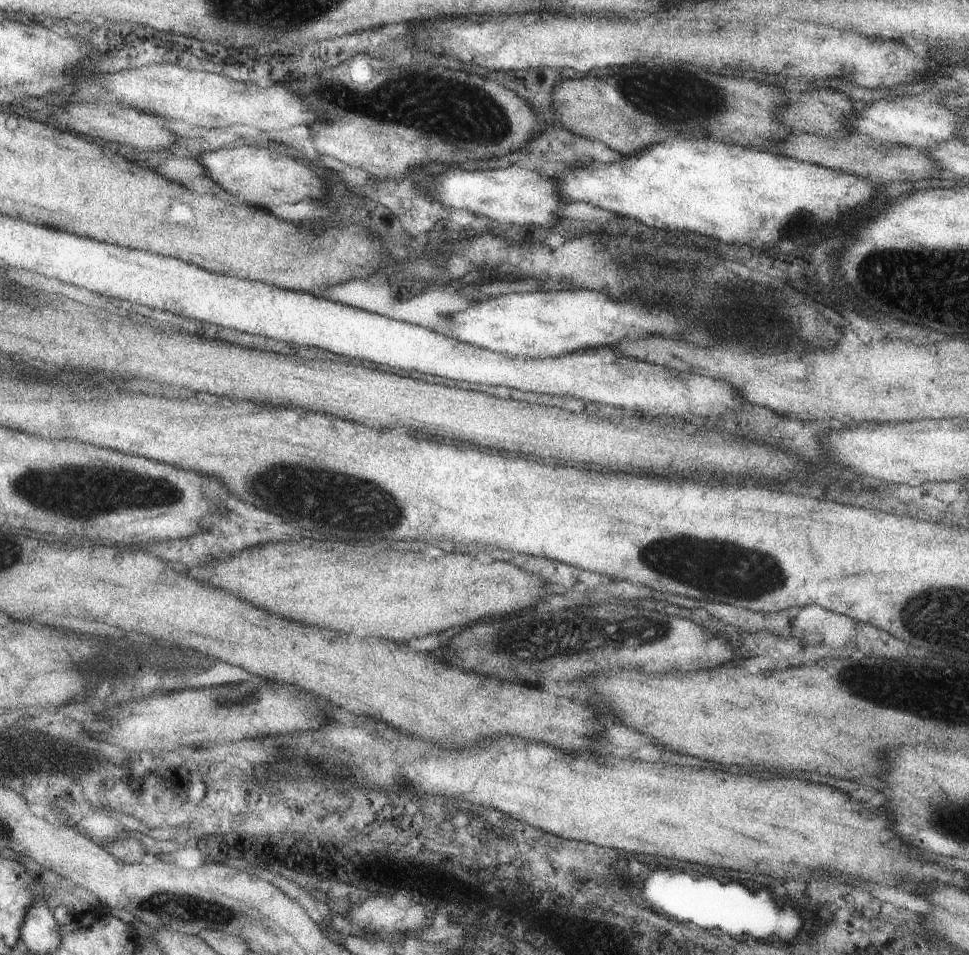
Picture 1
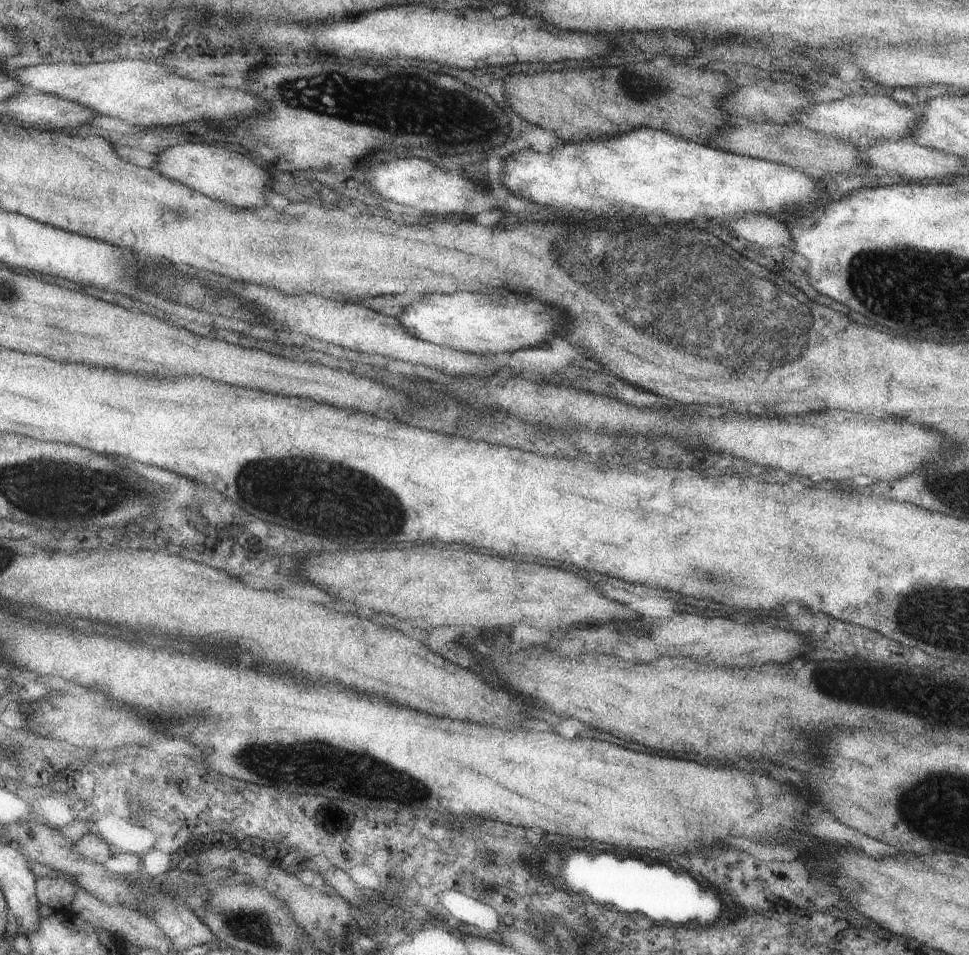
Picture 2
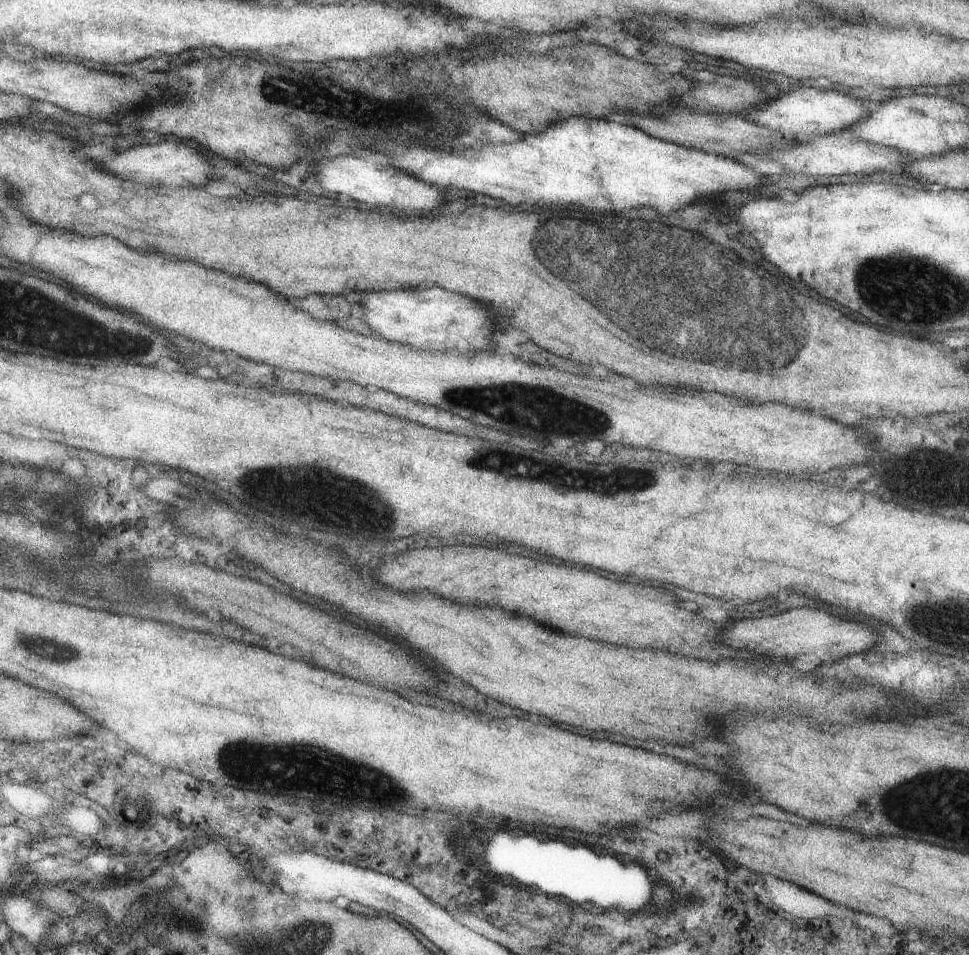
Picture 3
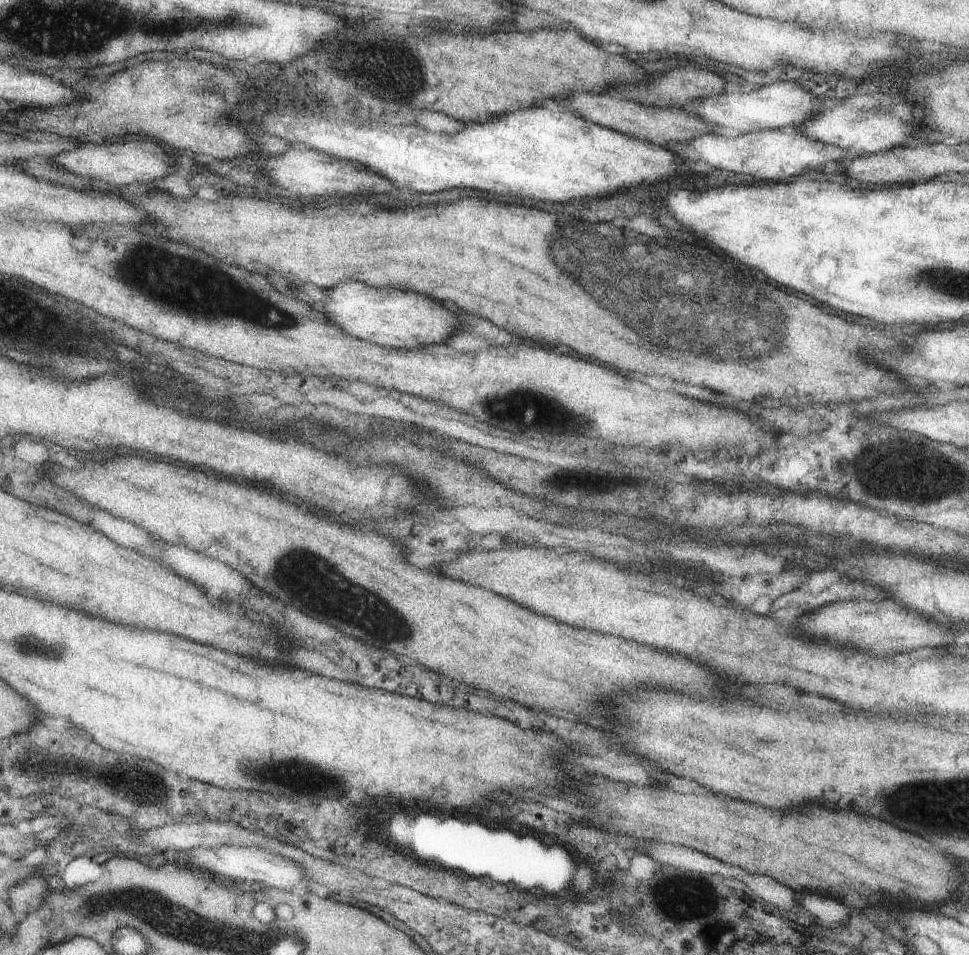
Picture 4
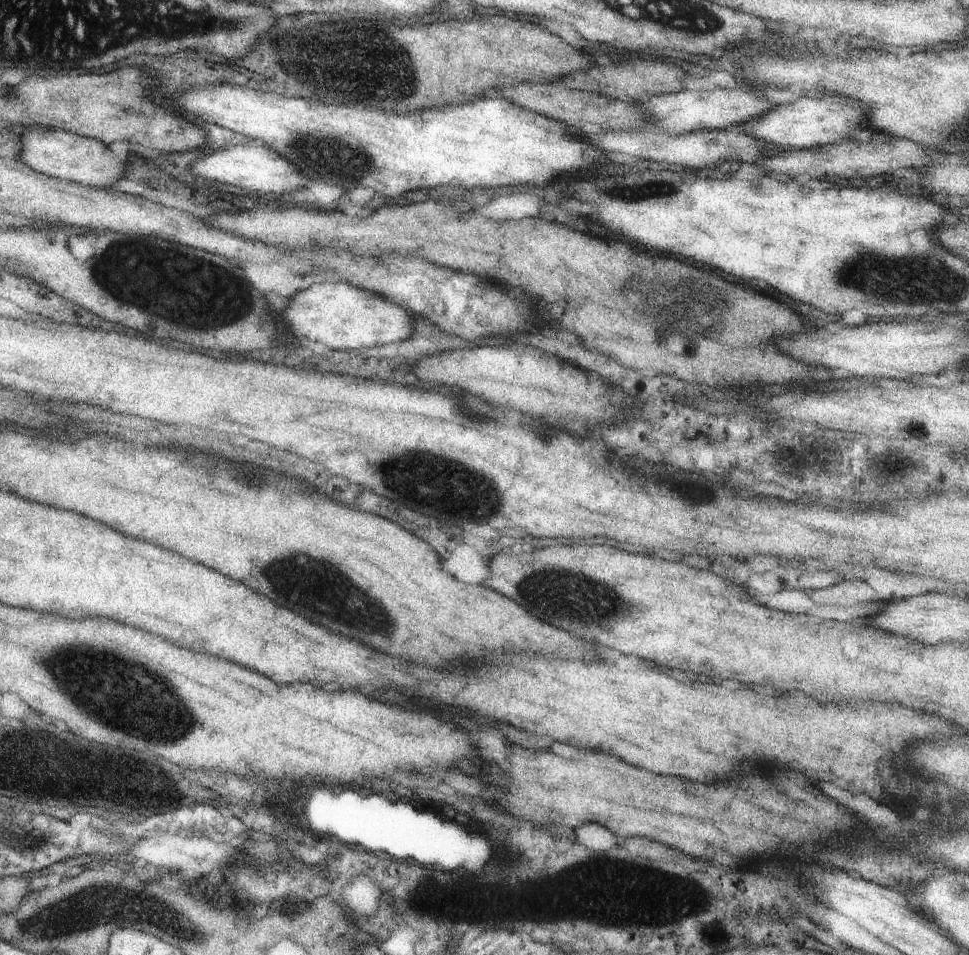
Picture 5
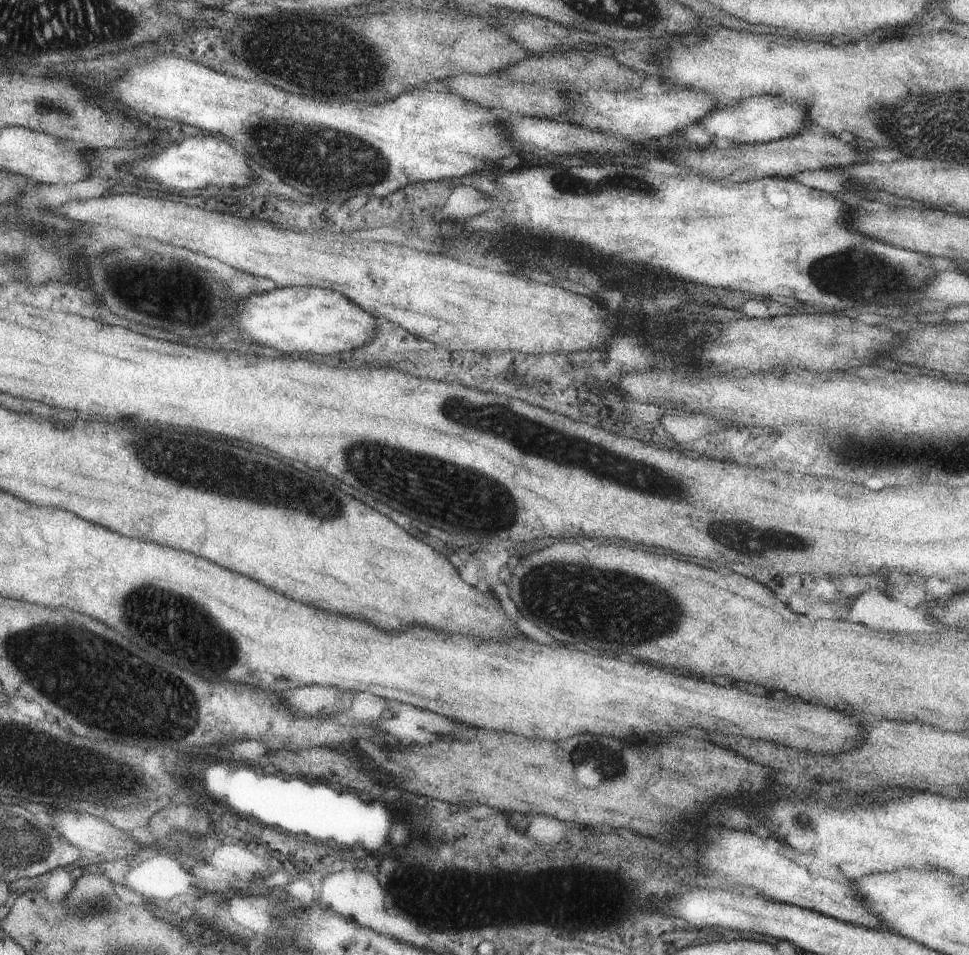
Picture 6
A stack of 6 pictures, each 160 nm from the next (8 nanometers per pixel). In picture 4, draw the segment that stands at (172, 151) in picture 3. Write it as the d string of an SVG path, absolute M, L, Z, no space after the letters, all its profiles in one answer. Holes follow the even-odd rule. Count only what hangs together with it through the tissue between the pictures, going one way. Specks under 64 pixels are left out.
M84 139L83 144L72 151L63 151L52 159L62 168L73 174L101 181L110 187L125 187L138 182L144 185L151 180L162 179L173 172L173 158L170 158L155 140L131 140L128 142L101 144L101 141Z

